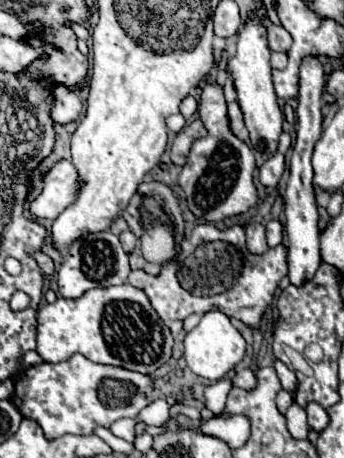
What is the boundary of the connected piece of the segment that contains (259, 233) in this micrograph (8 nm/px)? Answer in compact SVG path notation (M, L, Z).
M251 223L245 227L247 235L247 251L253 255L263 255L269 247L265 241L265 227L261 223Z

